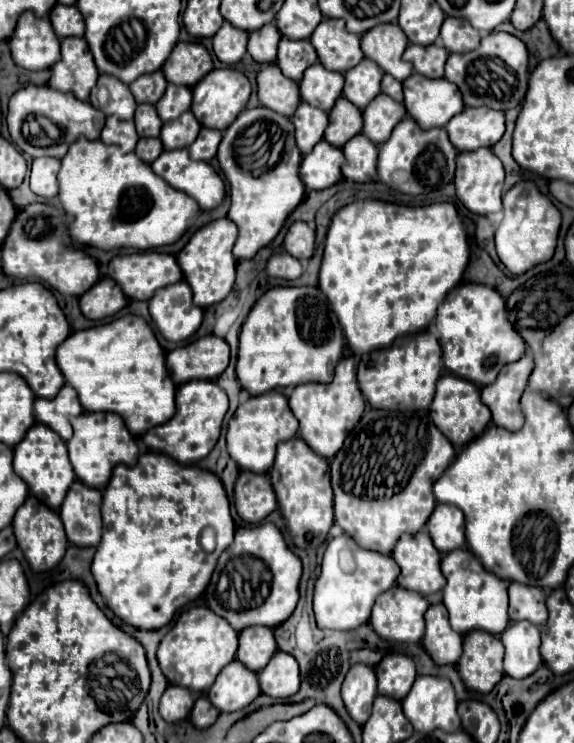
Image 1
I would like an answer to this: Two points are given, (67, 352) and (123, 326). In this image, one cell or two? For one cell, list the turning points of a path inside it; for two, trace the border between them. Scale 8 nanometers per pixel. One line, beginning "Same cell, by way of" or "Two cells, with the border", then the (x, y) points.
Same cell, by way of (105, 337)

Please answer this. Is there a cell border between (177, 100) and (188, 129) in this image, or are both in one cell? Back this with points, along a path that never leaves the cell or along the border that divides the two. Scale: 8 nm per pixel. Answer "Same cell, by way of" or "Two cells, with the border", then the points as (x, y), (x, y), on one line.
Two cells, with the border (163, 122), (171, 121), (172, 119), (177, 119), (186, 111), (191, 110)

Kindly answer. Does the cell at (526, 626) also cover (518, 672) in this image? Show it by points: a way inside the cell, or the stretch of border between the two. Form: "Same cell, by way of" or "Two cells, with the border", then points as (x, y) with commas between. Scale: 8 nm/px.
Same cell, by way of (519, 630)

